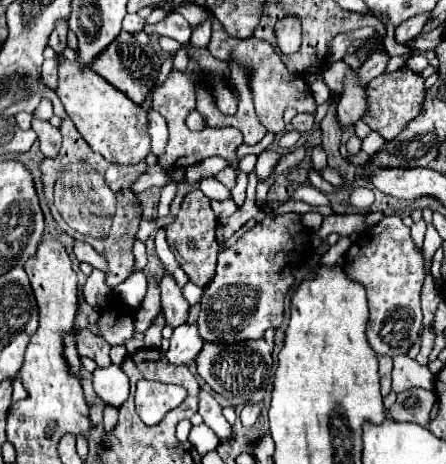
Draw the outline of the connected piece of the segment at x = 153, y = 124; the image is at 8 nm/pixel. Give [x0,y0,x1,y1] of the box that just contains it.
[149,110,169,156]

